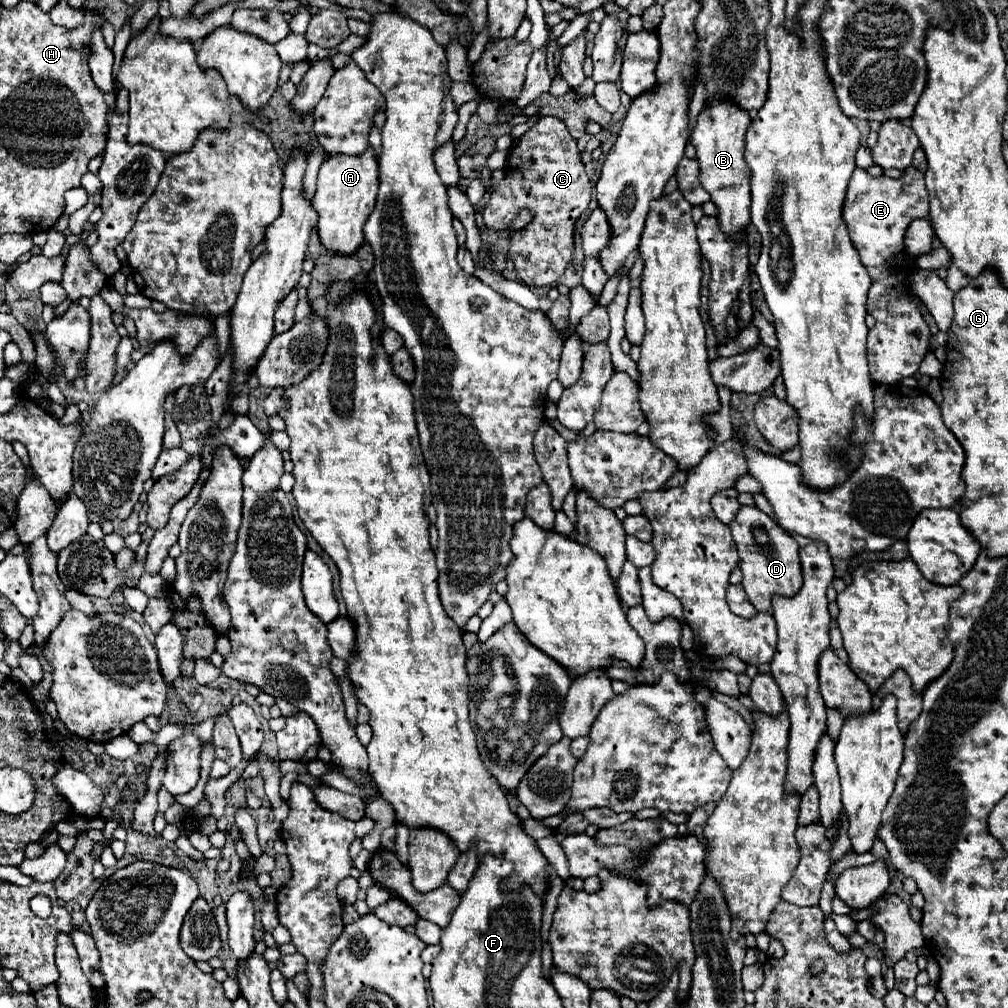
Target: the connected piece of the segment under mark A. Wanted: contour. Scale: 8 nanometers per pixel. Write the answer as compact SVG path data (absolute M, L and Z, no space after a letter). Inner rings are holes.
M372 148L362 156L332 156L322 162L318 172L318 190L312 198L312 206L318 212L316 232L326 250L350 256L364 242L364 222L372 214L378 192L378 160Z

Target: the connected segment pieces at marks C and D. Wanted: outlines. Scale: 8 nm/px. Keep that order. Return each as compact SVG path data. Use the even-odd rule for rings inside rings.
M542 116L510 150L506 178L490 194L484 210L488 230L506 232L508 224L522 208L534 212L532 224L510 234L508 258L514 262L518 278L526 286L552 286L564 274L574 252L574 224L588 210L592 182L580 160L576 140L568 134L566 124L554 116Z
M742 506L736 514L736 520L730 522L730 530L740 554L740 570L744 574L742 586L752 606L758 612L770 614L770 600L774 594L794 596L802 588L804 580L798 556L798 542L756 506Z

